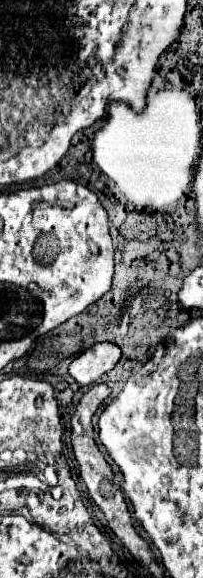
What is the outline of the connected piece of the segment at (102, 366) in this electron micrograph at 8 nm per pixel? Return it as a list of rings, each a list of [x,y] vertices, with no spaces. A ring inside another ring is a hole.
[[[101,342],[85,350],[81,356],[77,356],[71,362],[69,372],[79,386],[91,386],[91,384],[97,384],[103,374],[113,370],[119,358],[121,358],[119,346],[111,342]]]

